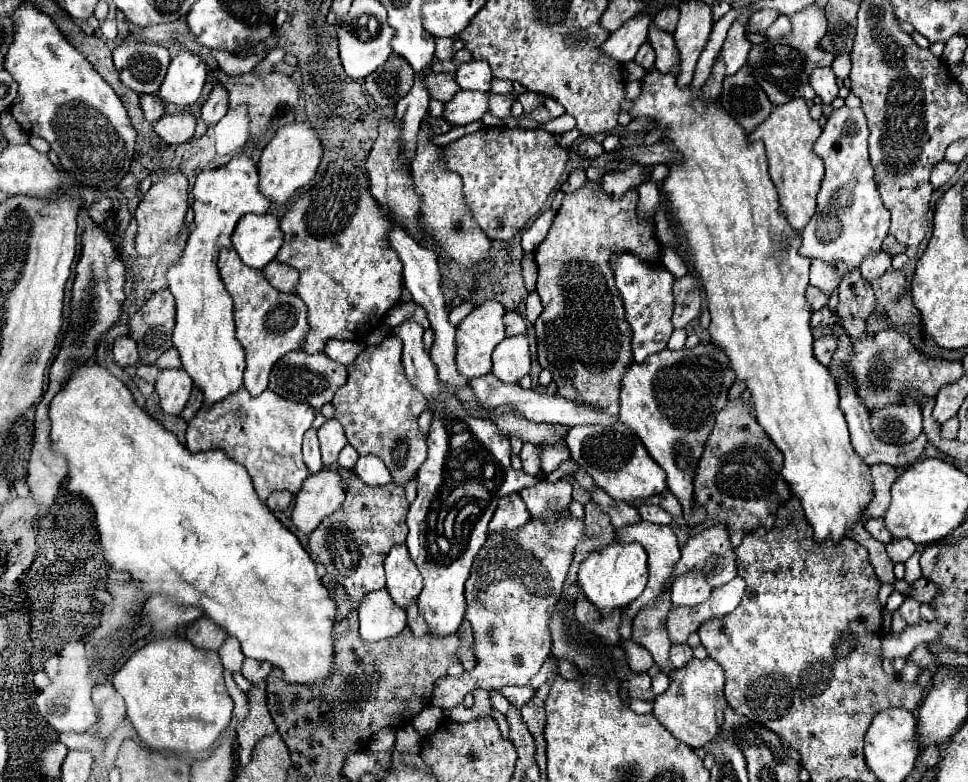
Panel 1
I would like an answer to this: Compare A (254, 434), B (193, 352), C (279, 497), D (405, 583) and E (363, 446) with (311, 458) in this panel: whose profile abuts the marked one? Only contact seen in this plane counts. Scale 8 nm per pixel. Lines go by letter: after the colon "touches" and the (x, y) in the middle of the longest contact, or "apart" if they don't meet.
A: touches (302, 452)
B: apart
C: apart
D: apart
E: apart

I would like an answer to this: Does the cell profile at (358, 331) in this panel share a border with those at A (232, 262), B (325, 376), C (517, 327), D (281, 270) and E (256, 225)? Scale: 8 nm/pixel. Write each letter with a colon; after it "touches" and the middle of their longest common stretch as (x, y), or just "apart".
A: touches (307, 318)
B: touches (311, 353)
C: apart
D: touches (293, 268)
E: touches (283, 239)

